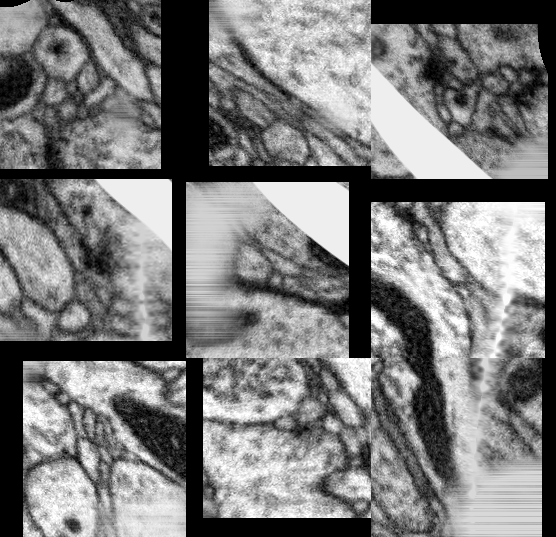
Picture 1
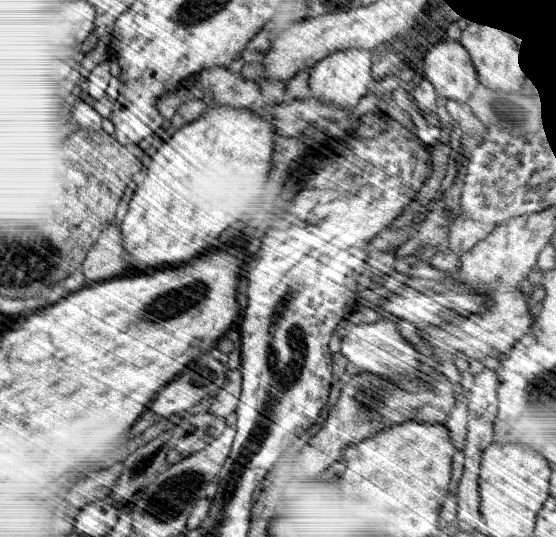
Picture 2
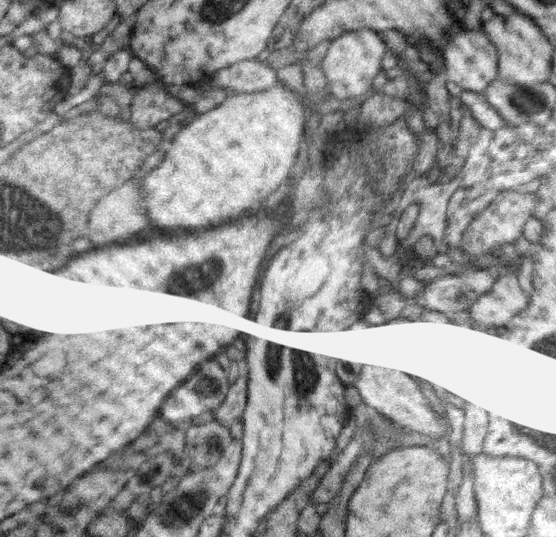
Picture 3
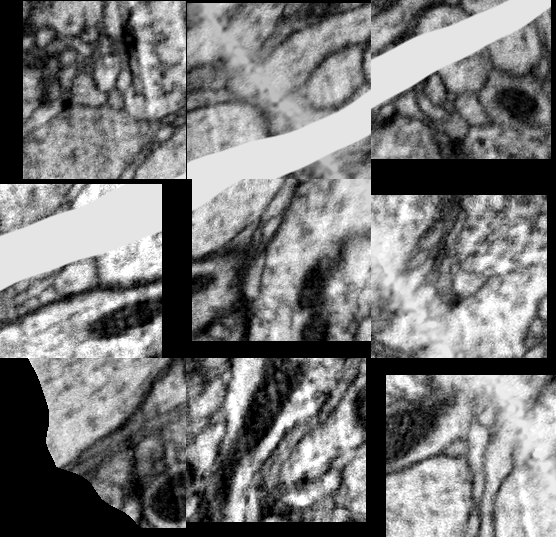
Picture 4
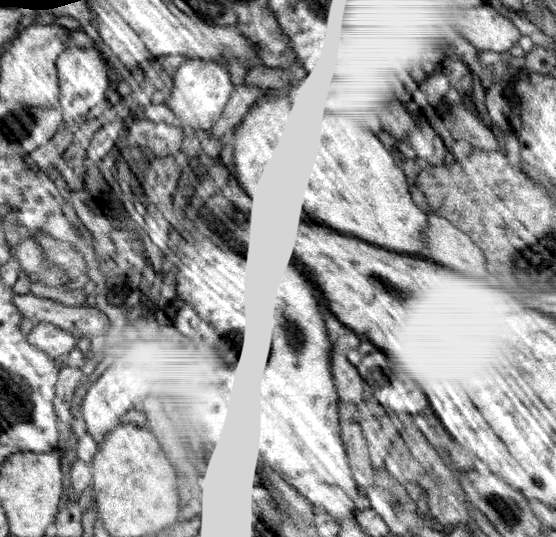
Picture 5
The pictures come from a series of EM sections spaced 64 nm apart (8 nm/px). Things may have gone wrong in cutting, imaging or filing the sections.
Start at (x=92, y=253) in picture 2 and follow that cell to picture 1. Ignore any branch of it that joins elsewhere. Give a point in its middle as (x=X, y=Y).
(x=250, y=266)

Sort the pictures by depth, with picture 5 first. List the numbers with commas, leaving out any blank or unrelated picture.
5, 3, 2, 4, 1

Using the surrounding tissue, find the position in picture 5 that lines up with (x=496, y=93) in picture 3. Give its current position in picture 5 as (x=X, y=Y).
(x=56, y=110)

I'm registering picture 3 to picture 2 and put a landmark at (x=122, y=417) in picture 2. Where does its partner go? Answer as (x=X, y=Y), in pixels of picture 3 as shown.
(x=129, y=426)

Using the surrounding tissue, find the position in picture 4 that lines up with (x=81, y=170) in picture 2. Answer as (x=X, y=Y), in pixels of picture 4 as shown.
(x=84, y=143)

